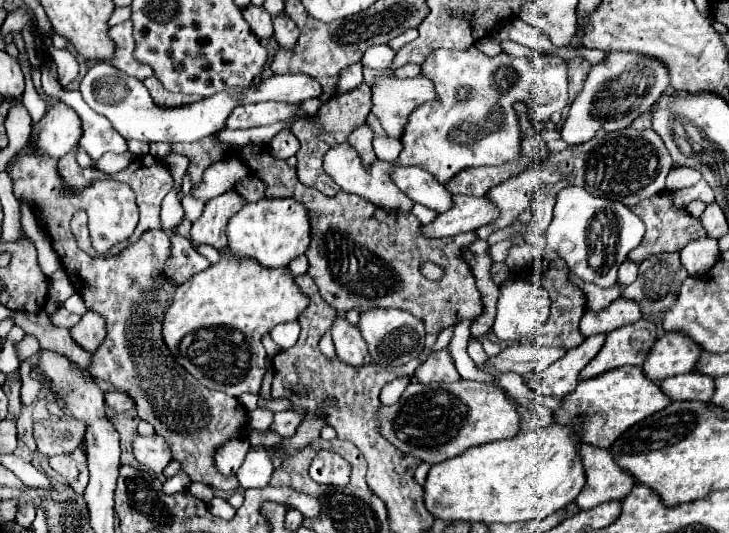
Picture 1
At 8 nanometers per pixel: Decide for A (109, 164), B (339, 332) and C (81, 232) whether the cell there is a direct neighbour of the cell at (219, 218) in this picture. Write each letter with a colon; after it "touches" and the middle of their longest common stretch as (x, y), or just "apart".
A: apart
B: apart
C: apart

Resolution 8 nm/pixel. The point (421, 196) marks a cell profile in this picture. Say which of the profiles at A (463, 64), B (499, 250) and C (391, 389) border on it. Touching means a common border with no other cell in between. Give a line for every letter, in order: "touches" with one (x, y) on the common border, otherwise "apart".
A: touches (422, 168)
B: apart
C: apart

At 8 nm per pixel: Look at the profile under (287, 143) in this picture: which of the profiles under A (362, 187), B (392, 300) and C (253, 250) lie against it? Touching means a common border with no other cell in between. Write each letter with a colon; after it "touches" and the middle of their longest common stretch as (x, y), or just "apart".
A: apart
B: touches (272, 154)
C: apart

